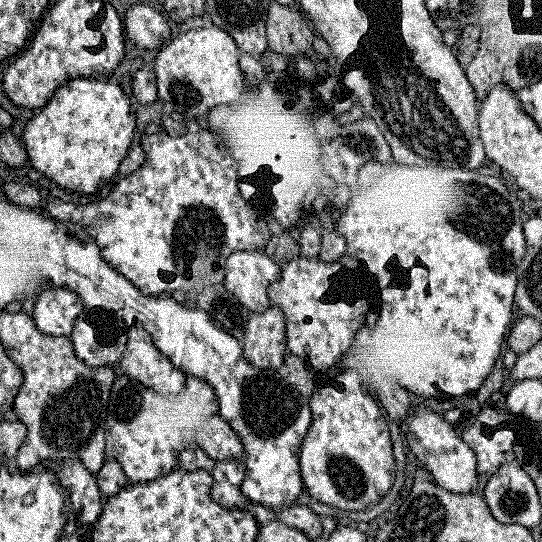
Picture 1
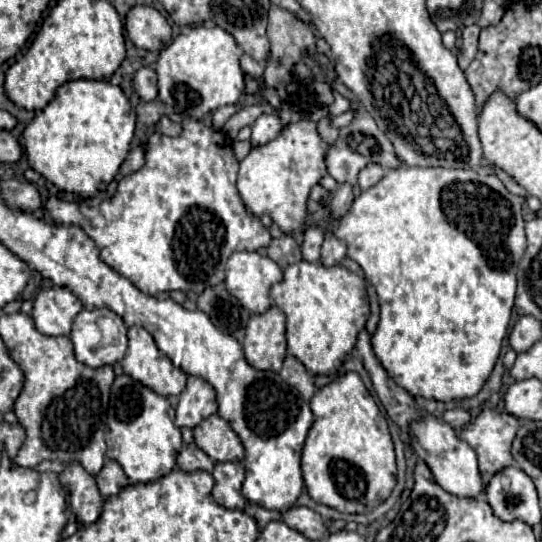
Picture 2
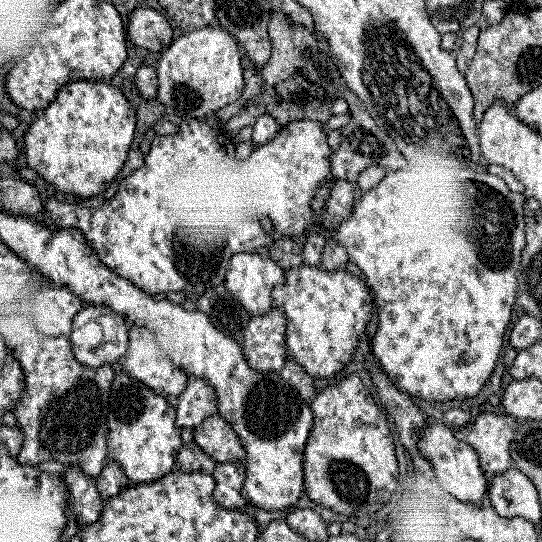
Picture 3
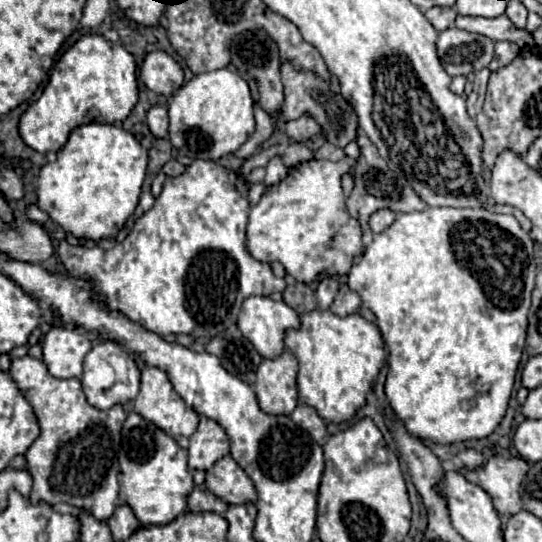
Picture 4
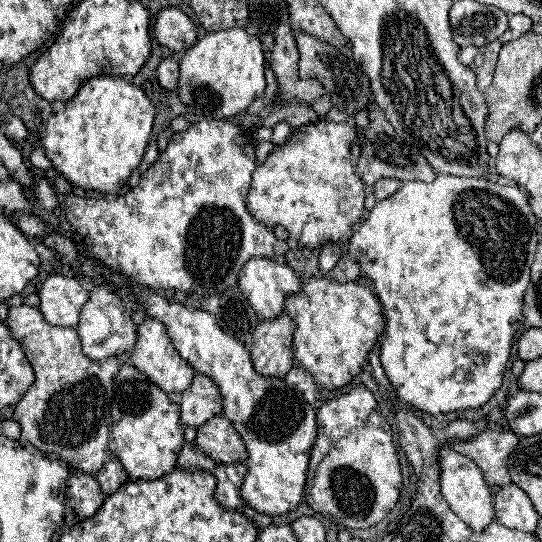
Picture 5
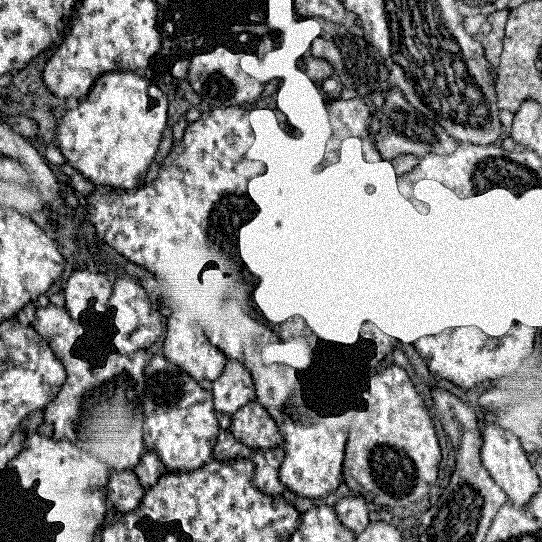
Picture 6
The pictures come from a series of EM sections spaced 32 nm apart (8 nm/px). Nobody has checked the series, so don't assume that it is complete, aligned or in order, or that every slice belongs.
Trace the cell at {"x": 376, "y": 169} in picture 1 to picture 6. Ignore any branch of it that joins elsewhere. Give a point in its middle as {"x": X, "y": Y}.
{"x": 402, "y": 165}

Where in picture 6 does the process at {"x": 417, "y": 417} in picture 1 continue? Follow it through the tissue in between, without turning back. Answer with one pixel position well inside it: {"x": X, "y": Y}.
{"x": 502, "y": 455}

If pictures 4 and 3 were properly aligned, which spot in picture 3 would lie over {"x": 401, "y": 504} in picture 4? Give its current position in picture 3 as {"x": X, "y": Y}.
{"x": 389, "y": 463}

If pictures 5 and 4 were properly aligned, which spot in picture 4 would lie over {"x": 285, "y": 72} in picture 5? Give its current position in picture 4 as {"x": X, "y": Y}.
{"x": 275, "y": 111}

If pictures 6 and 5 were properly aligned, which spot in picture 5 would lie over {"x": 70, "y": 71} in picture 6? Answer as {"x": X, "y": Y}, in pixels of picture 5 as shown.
{"x": 59, "y": 74}

